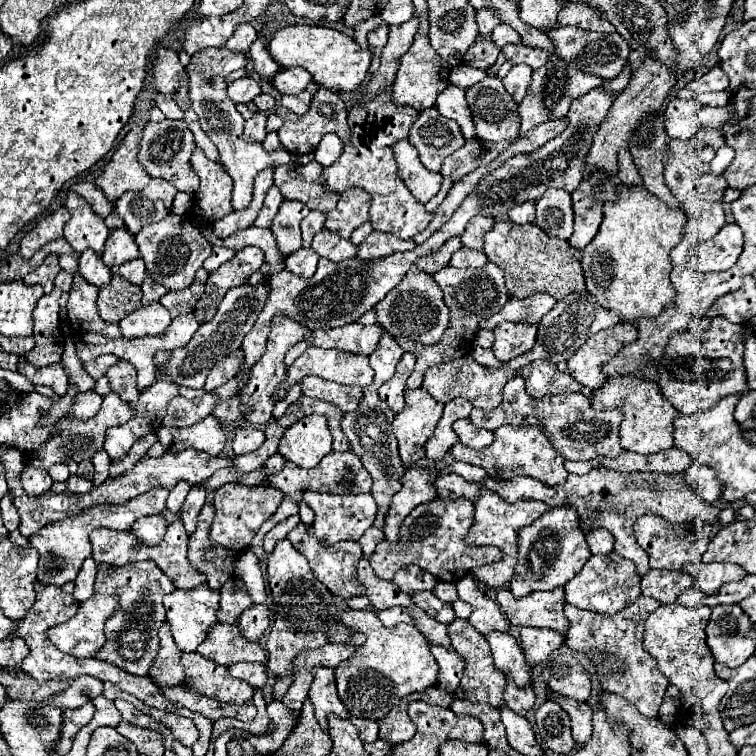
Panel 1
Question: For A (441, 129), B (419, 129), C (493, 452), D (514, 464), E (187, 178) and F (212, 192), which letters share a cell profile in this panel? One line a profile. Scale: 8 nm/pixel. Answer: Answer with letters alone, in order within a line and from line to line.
A B
C D
E
F

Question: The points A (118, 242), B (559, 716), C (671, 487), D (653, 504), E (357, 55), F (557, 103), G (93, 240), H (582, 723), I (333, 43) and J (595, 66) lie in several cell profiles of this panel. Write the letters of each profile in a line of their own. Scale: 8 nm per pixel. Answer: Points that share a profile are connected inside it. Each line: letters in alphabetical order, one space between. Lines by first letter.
A
B
C D
E I
F
G
H
J

